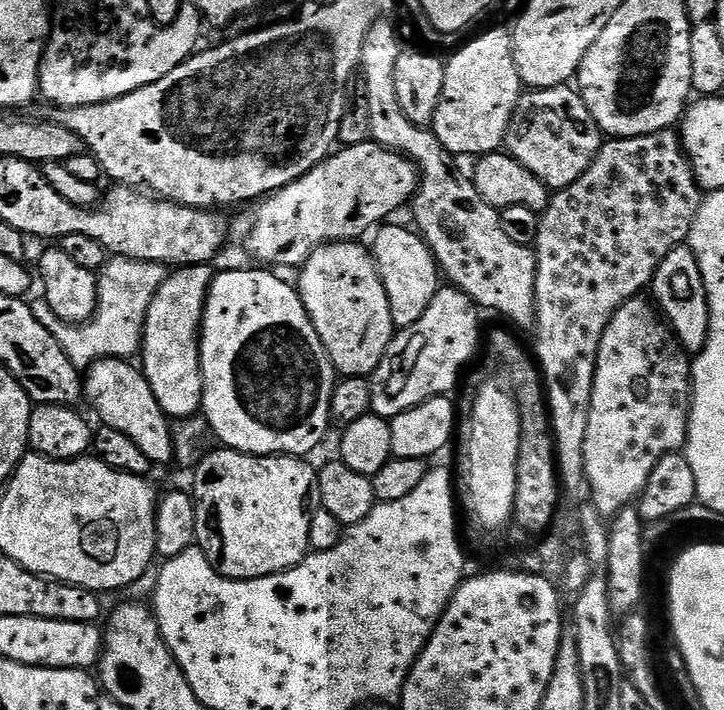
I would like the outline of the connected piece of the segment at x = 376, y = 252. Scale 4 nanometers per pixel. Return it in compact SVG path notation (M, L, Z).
M396 222L385 223L375 233L376 241L370 244L370 251L372 259L376 261L376 268L380 271L380 281L384 283L386 298L390 302L392 323L397 329L402 329L414 326L414 322L418 322L418 318L426 314L426 306L430 306L442 287L442 273L423 236L411 227L399 228L392 223Z

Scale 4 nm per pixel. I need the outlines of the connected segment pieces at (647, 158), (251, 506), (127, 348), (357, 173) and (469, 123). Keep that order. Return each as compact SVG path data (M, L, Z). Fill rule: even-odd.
M675 131L655 132L645 136L621 136L619 138L608 138L603 141L596 155L596 161L570 186L559 189L549 199L548 208L545 212L539 213L540 225L538 226L538 238L534 245L536 253L536 348L534 356L538 361L538 367L544 381L544 391L548 397L548 410L552 421L552 434L556 446L556 467L559 479L563 487L576 492L585 483L584 479L584 447L586 446L586 422L590 414L590 398L594 386L594 374L596 373L596 359L602 342L602 334L614 318L614 314L626 303L627 300L635 300L641 295L640 292L651 285L652 279L656 276L658 266L677 246L687 241L694 218L700 209L702 189L696 182L696 175L688 157L684 155L684 145L680 143L680 137Z
M223 446L217 447L217 449L217 452L210 453L208 457L205 455L195 465L196 477L192 480L192 488L190 487L190 495L196 501L196 544L206 554L206 558L212 563L213 568L217 569L221 576L231 580L253 580L263 576L273 576L301 564L304 557L309 555L310 552L308 546L308 534L310 532L310 526L308 525L310 515L308 495L311 492L313 495L314 489L317 487L317 469L315 467L312 469L307 464L309 462L307 459L298 456L251 456L248 452L236 452L232 448Z
M112 256L98 273L96 312L85 324L64 324L43 298L31 301L32 313L42 326L46 326L46 330L50 330L50 334L54 334L75 368L87 370L94 362L106 358L128 360L141 351L148 307L168 273L169 269L158 262Z
M375 142L344 146L339 150L341 152L333 151L328 159L314 165L306 175L263 197L253 207L257 208L249 216L237 218L236 224L244 235L245 250L254 259L261 260L264 263L261 265L275 266L277 269L299 269L308 261L308 255L315 248L321 248L324 244L334 244L338 240L359 241L360 235L367 228L375 229L383 225L389 218L395 217L392 215L403 204L405 207L415 196L420 186L420 169L407 156L403 156L400 152L393 152L391 148L384 148Z
M507 27L492 28L481 34L477 40L460 48L452 57L447 57L444 65L444 85L442 98L438 102L438 110L434 114L430 130L442 142L442 146L453 157L472 156L479 158L489 156L491 152L501 151L508 139L508 127L516 114L516 107L522 95L520 75L512 53L512 34Z

